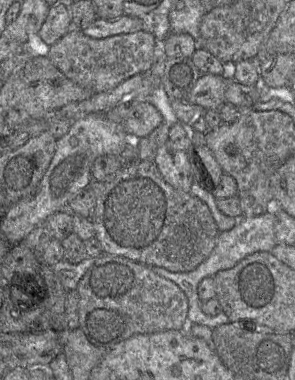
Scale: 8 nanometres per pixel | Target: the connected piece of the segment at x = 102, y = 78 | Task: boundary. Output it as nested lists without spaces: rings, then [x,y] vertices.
[[[72,27],[50,47],[48,57],[67,78],[95,94],[109,91],[137,74],[147,73],[154,60],[155,44],[155,37],[146,30],[96,39]]]

